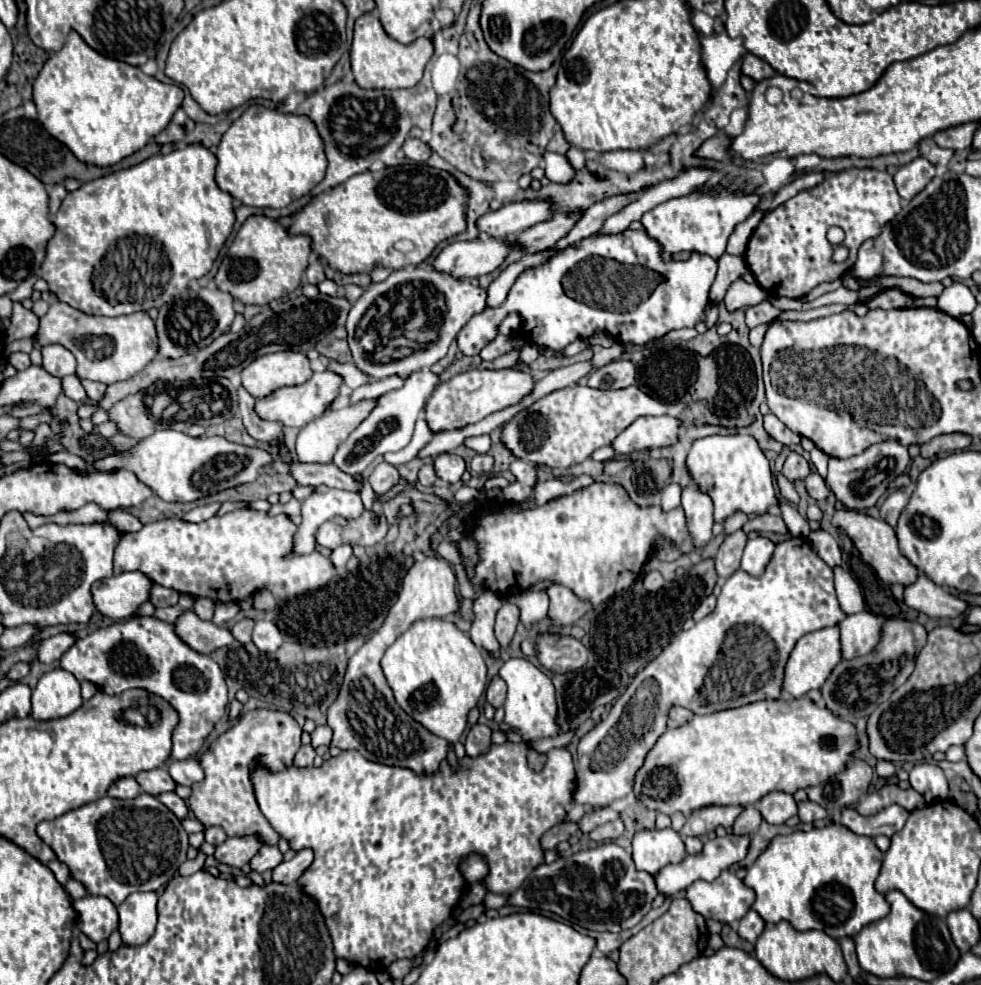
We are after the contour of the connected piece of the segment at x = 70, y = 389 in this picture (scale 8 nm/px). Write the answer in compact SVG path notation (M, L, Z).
M65 376L61 382L63 382L63 394L65 396L73 398L75 402L87 402L87 394L85 394L77 376Z

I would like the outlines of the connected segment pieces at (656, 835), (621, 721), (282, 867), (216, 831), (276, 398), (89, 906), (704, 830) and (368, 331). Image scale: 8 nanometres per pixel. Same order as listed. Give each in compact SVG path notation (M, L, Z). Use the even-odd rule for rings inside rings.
M641 830L633 838L633 860L639 870L657 874L667 864L677 864L687 856L681 836L671 830Z
M791 538L787 542L779 542L771 562L767 564L761 576L751 576L743 570L733 572L721 588L721 594L717 598L717 608L703 620L695 622L691 630L679 632L669 642L669 646L663 648L663 652L633 678L625 694L619 700L615 700L609 716L579 740L577 766L575 766L577 788L573 790L573 802L589 808L605 808L611 802L625 798L631 792L635 772L643 764L643 756L653 748L655 740L665 732L667 712L671 706L683 706L693 710L695 714L713 714L719 710L739 708L759 700L781 698L785 664L797 640L807 632L841 624L845 618L847 614L841 610L839 600L835 596L833 570L817 556L817 552L811 548L807 538ZM607 738L615 746L619 746L621 758L607 758Z
M309 848L299 850L293 860L283 862L283 864L279 864L279 866L273 870L273 880L283 882L283 884L297 882L297 878L311 866L311 862L313 862L313 850L309 850Z
M211 826L211 828L205 830L205 840L211 842L211 844L215 844L215 846L221 844L225 838L227 838L227 832L221 826Z
M323 370L323 372L315 372L311 376L311 380L307 380L307 384L301 386L287 386L287 388L279 388L275 390L271 396L265 396L263 400L257 400L255 410L263 420L275 420L281 422L285 426L295 426L295 428L303 428L305 424L309 424L311 420L323 416L323 412L331 406L331 402L339 396L339 388L343 386L343 376L331 372L331 370Z
M87 894L79 900L73 900L73 908L77 912L75 926L93 942L107 940L109 934L117 928L117 910L105 896Z
M707 806L707 808L701 808L699 812L693 812L685 826L681 828L681 836L687 838L687 836L703 836L703 834L709 834L713 832L717 826L723 826L723 828L729 828L733 826L735 818L743 812L745 808L743 806Z
M401 268L389 274L389 278L381 284L371 284L361 298L351 306L349 316L347 316L347 332L349 332L349 348L353 352L353 362L367 372L371 378L381 380L387 376L399 376L399 378L409 378L415 372L421 372L425 368L431 368L435 362L439 362L447 350L449 344L455 340L457 332L469 322L471 316L485 312L487 308L487 290L481 286L475 286L473 282L453 278L447 272L437 272L437 270L423 270L423 268ZM425 292L435 292L443 296L445 300L445 314L439 320L439 336L433 342L427 342L421 350L401 358L401 360L385 360L383 354L383 340L379 332L391 332L395 324L389 318L389 312L395 306L405 308L405 298L425 298Z

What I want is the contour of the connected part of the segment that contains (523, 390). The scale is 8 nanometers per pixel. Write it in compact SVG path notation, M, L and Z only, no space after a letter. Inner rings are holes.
M519 368L505 370L469 370L453 376L449 382L443 382L435 388L433 396L425 406L425 420L431 432L445 432L475 424L485 416L499 412L511 404L517 404L533 388L533 378Z

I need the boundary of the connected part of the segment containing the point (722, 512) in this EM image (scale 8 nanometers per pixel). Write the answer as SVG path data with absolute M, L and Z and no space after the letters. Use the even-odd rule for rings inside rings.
M733 434L733 436L707 436L701 440L695 440L689 454L687 454L687 474L691 476L693 484L699 486L701 492L711 496L711 500L715 504L715 522L725 522L735 512L765 514L769 510L769 506L779 504L769 460L765 458L763 450L759 448L759 444L753 436Z

